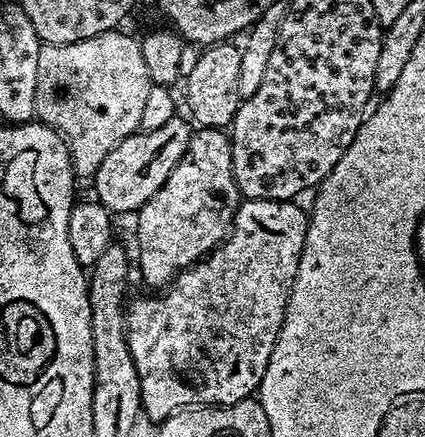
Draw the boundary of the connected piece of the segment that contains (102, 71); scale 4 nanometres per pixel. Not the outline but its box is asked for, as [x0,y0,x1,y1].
[36,32,153,178]

